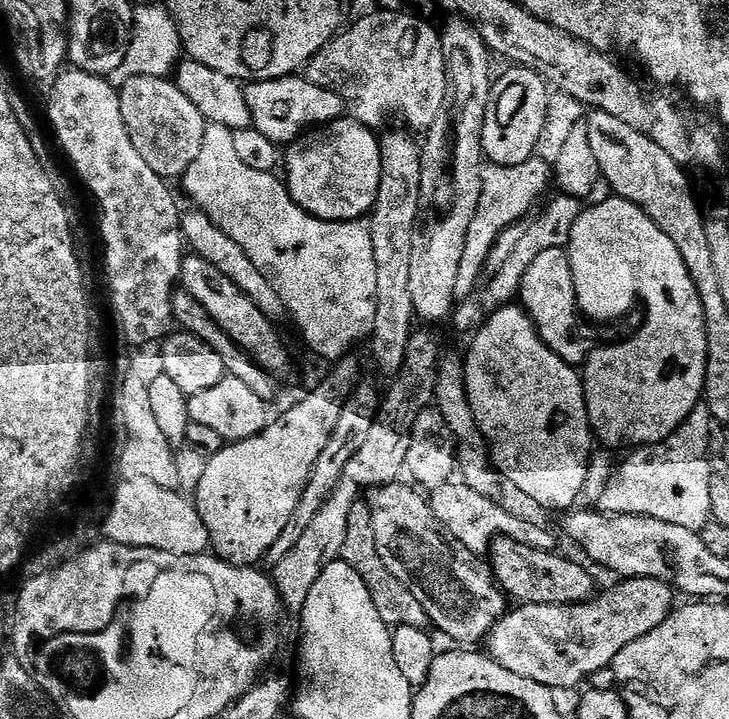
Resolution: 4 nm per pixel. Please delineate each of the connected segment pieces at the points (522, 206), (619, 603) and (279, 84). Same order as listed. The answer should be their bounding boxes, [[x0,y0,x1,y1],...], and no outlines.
[[464,158,554,258],[486,576,674,690],[243,74,346,146]]

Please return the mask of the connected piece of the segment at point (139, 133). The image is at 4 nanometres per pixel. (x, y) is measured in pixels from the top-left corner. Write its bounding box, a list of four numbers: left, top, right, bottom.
[118,76,206,182]

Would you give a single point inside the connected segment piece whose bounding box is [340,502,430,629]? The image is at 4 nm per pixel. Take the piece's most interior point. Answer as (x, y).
(396, 606)

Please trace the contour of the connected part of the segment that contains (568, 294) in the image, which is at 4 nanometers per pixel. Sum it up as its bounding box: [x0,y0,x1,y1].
[518,249,590,366]

